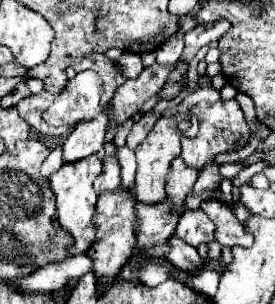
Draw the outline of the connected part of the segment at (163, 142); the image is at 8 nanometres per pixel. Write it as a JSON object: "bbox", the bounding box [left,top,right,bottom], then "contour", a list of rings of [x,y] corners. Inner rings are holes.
{"bbox":[135,113,199,203],"contour":[[[177,113],[175,117],[159,117],[155,127],[151,129],[151,133],[145,137],[143,145],[139,145],[135,149],[137,155],[137,177],[135,177],[135,197],[141,203],[159,203],[165,199],[165,179],[167,179],[167,171],[169,165],[175,157],[179,157],[181,153],[181,137],[195,137],[199,131],[199,121],[195,121],[195,117],[191,117],[191,113]],[[181,121],[189,121],[189,129],[187,131],[179,131],[179,123]]]}

